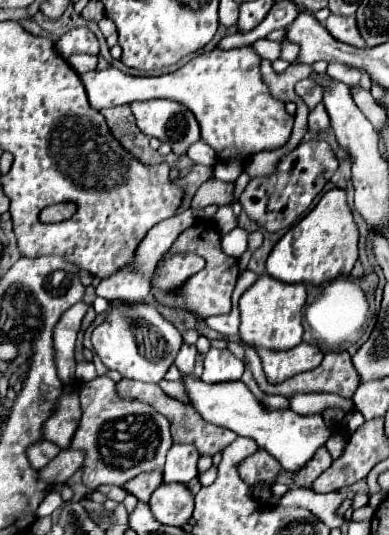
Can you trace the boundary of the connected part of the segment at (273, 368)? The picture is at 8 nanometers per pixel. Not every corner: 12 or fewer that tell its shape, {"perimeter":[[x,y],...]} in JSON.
{"perimeter":[[301,342],[291,350],[252,344],[265,376],[281,384],[299,372],[317,368],[323,352]]}

